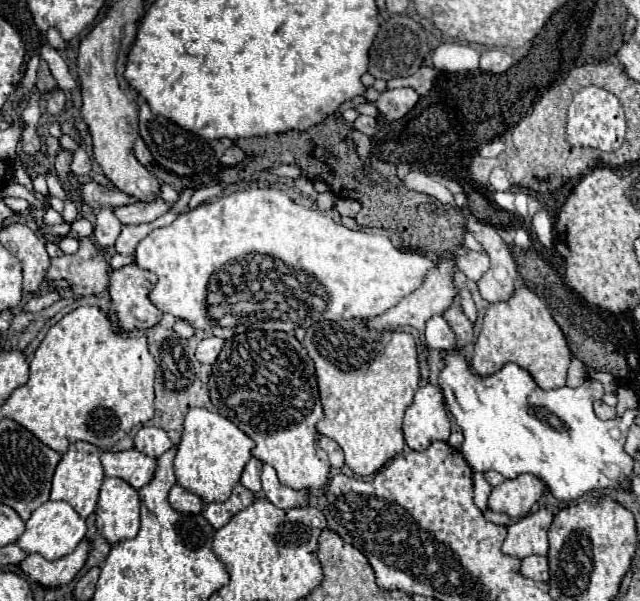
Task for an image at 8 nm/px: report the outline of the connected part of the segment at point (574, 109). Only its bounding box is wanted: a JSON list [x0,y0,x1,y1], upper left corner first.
[566,86,624,152]

